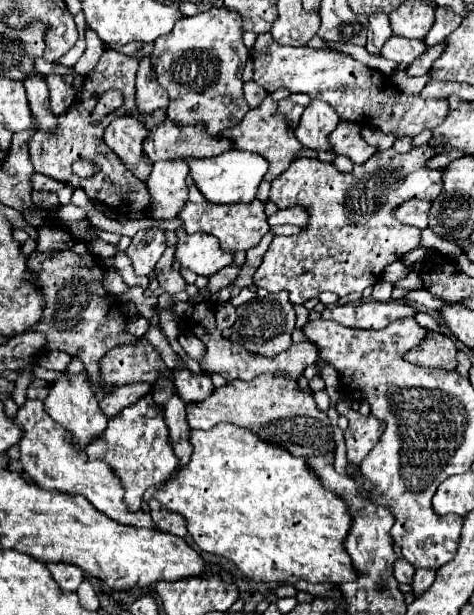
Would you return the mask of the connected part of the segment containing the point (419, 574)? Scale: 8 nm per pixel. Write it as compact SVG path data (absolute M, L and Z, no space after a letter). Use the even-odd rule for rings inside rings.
M416 569L412 583L414 595L422 595L422 591L434 583L434 577L436 577L436 569Z

